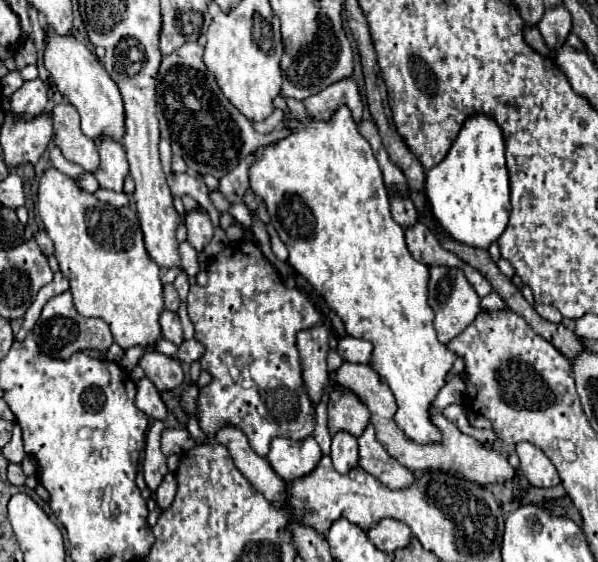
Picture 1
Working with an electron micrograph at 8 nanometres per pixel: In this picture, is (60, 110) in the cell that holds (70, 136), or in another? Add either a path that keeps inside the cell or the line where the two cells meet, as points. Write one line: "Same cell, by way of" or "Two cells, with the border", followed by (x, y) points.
Same cell, by way of (69, 123)

